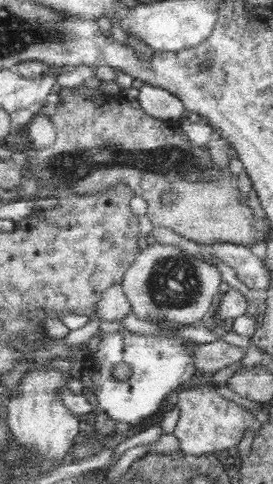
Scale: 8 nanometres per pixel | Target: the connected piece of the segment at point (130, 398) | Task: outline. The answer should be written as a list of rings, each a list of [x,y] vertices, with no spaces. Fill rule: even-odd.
[[[126,330],[116,332],[99,343],[95,354],[97,368],[93,373],[93,393],[96,395],[100,411],[105,411],[114,421],[118,421],[120,430],[130,423],[138,423],[145,417],[156,413],[162,399],[173,396],[174,390],[184,388],[189,380],[198,375],[194,373],[189,344],[178,336],[144,336]],[[116,364],[130,366],[132,375],[126,381],[115,378],[113,369]]]

